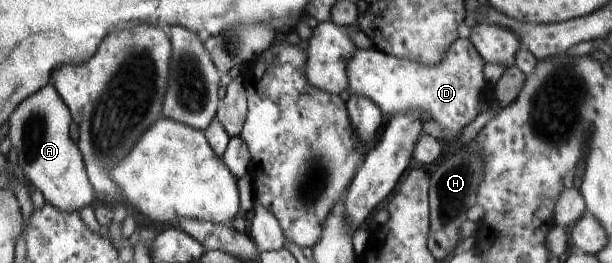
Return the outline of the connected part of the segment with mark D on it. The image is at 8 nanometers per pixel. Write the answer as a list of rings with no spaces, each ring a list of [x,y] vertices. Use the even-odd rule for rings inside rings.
[[[458,37],[446,51],[444,59],[433,67],[421,66],[413,60],[396,58],[373,48],[368,50],[357,48],[346,65],[348,87],[345,89],[345,96],[350,97],[351,94],[355,94],[368,97],[378,106],[386,118],[409,110],[425,113],[426,119],[435,120],[440,124],[443,130],[441,138],[450,140],[453,137],[458,137],[463,128],[474,121],[480,113],[479,96],[484,94],[483,87],[485,85],[484,65],[484,59],[469,38]]]

